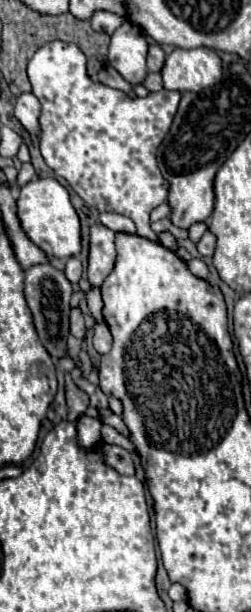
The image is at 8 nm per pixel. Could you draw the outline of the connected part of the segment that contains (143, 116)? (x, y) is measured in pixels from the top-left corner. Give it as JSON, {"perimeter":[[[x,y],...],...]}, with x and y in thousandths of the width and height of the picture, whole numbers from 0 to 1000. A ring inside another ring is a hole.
{"perimeter":[[[203,67],[171,74],[108,106],[116,132],[131,142],[131,155],[163,165],[163,253],[179,266],[251,289],[291,312],[355,335],[386,338],[386,345],[450,345],[498,355],[522,355],[546,368],[546,384],[625,394],[633,384],[594,368],[594,348],[657,332],[665,325],[665,296],[641,289],[618,247],[673,217],[681,198],[705,185],[721,152],[641,145],[625,152],[594,152],[594,158],[514,162],[490,149],[418,142],[378,136],[347,123],[339,90],[315,83],[307,74],[259,67]]]}

